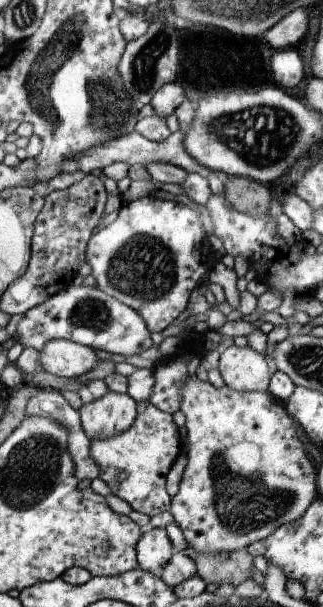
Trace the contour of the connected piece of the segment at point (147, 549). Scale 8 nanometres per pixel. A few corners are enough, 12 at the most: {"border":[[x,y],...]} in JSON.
{"border":[[149,528],[137,546],[142,569],[161,577],[171,560],[166,530]]}

